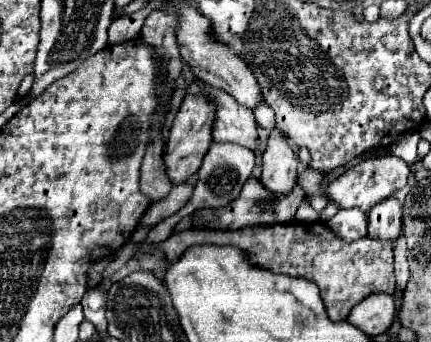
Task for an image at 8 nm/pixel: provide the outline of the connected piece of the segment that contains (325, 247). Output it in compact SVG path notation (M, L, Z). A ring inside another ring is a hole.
M321 220L301 222L301 224L289 222L289 224L273 224L273 226L251 226L251 228L241 228L237 232L185 230L185 232L171 234L169 240L159 244L159 250L165 252L167 262L175 262L183 256L187 248L195 244L217 244L217 246L231 244L243 250L249 262L253 266L257 264L257 268L313 280L321 290L327 316L333 322L345 320L351 308L363 298L367 298L369 294L395 292L391 242L381 242L369 236L357 242L345 242L333 232L329 232L327 224Z

